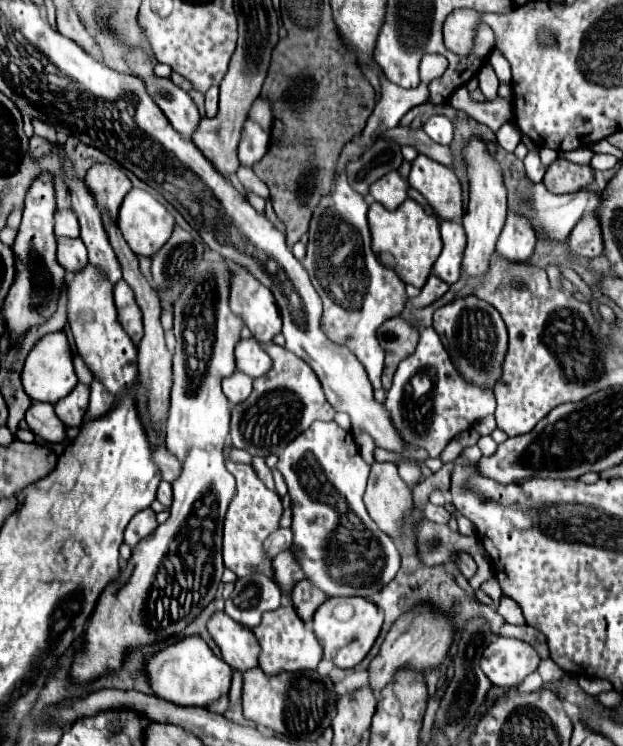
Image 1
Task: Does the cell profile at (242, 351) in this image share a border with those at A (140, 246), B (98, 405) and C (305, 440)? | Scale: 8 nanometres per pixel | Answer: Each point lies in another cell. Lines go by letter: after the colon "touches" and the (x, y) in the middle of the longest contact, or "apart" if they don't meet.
A: apart
B: apart
C: apart

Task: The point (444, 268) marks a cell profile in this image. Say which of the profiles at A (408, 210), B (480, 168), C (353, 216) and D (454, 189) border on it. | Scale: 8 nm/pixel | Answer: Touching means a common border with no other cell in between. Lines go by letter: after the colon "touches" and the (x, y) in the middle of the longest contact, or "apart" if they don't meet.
A: touches (442, 247)
B: touches (465, 243)
C: apart
D: touches (451, 219)

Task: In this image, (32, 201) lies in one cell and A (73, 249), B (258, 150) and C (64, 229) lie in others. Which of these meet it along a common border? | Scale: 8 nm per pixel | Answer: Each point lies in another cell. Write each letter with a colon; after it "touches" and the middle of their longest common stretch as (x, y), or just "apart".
A: touches (56, 257)
B: apart
C: touches (53, 225)

